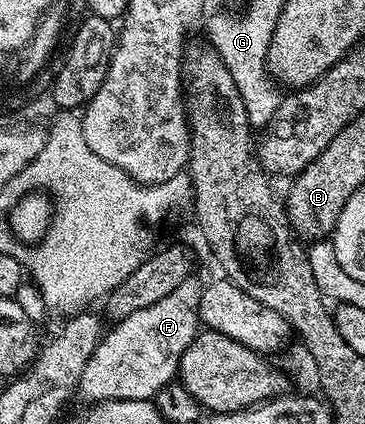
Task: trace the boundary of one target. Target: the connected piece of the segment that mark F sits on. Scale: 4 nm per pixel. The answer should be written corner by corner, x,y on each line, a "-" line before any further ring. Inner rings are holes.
185,279
167,297
149,305
149,309
129,313
125,321
114,324
104,334
87,358
85,373
81,373
79,378
78,394
83,394
88,404
114,399
154,400
156,393
178,376
179,361
201,330
199,302
203,287
196,279

